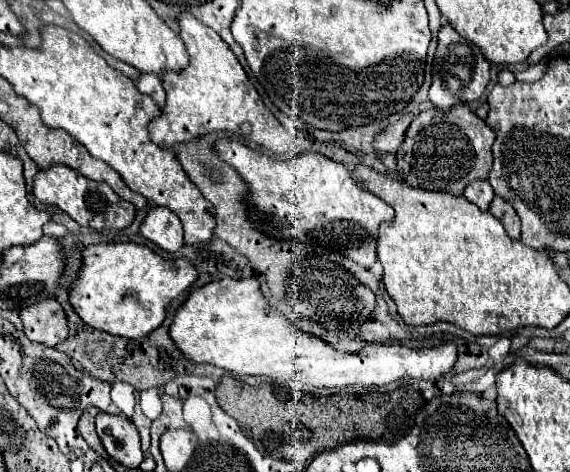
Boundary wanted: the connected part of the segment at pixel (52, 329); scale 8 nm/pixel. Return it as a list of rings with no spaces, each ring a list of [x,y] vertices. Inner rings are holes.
[[[55,298],[27,306],[25,310],[21,310],[21,320],[25,326],[25,336],[31,342],[57,346],[69,336],[67,316],[63,312],[63,306]]]

